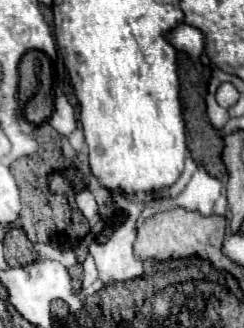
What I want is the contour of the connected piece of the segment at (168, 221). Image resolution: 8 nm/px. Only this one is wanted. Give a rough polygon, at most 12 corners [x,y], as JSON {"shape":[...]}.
{"shape":[[170,208],[138,228],[136,258],[200,256],[224,270],[224,216]]}

